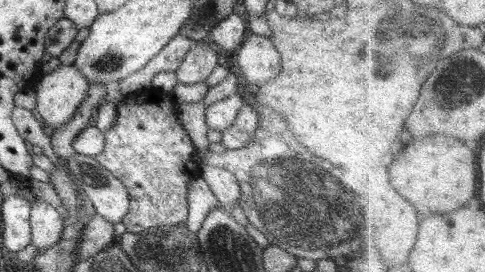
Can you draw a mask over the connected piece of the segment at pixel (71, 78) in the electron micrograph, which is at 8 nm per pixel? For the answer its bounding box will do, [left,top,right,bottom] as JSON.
[35,64,89,128]

